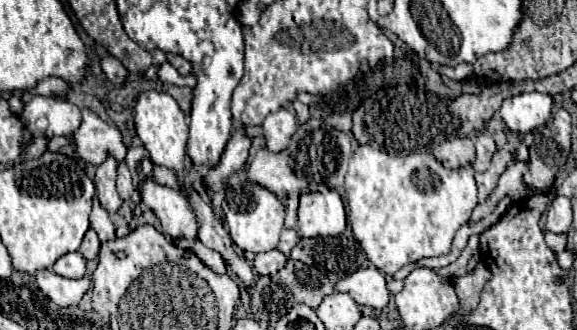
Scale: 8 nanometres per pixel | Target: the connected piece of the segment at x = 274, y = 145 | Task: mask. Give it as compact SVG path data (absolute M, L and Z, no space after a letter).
M283 108L279 112L273 112L265 118L263 122L263 132L265 132L265 140L267 140L267 150L271 152L283 152L289 142L291 136L297 130L297 118L291 110Z

